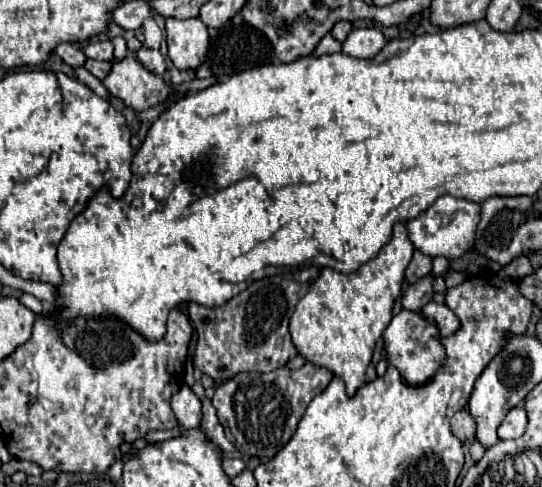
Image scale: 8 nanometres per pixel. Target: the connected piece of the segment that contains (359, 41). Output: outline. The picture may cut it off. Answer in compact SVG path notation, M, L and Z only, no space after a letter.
M360 27L352 29L344 41L344 53L360 59L368 59L376 55L386 45L386 37L376 27Z

